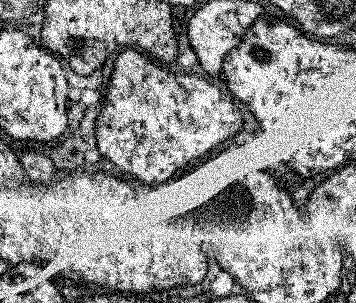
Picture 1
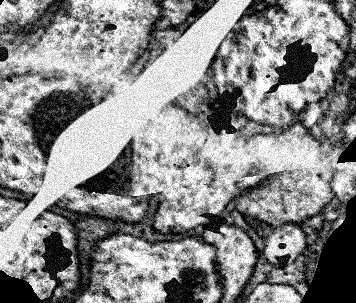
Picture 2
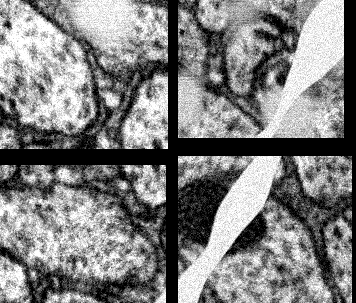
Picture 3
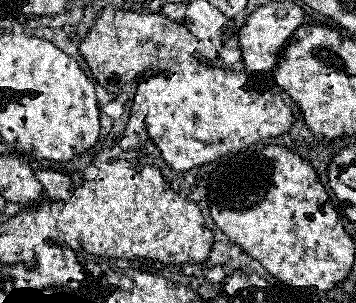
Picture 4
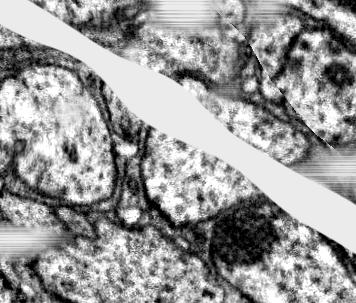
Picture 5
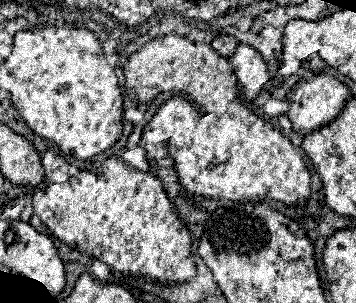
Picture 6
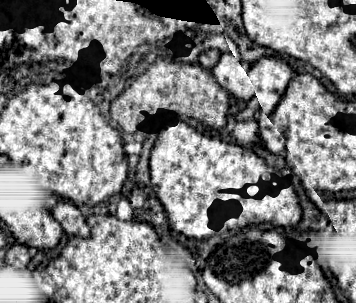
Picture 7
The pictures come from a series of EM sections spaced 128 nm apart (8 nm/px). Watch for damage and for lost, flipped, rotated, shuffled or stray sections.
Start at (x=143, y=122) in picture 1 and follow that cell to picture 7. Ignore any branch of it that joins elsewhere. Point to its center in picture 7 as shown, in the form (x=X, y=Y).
(x=208, y=186)

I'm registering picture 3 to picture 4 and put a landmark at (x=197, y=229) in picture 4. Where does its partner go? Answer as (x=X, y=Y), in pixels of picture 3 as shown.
(x=146, y=261)

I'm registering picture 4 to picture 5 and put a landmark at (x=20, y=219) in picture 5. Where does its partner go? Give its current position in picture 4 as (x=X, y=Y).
(x=3, y=182)

